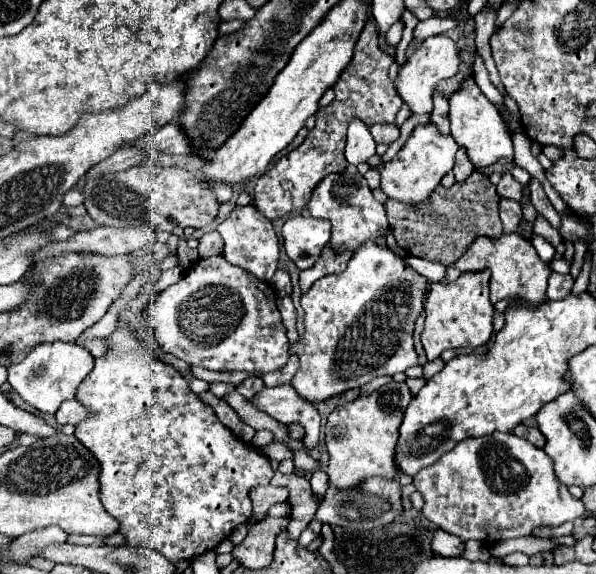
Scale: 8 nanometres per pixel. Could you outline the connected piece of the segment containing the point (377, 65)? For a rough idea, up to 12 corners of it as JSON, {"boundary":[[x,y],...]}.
{"boundary":[[370,16],[306,140],[256,180],[254,206],[302,210],[342,172],[352,118],[394,122],[404,104]]}

